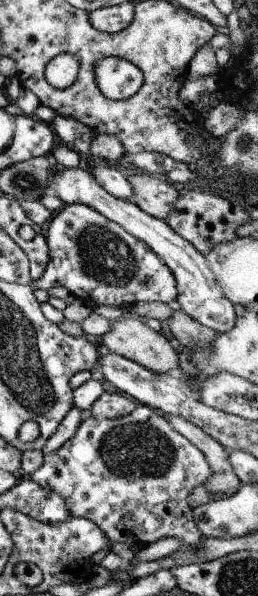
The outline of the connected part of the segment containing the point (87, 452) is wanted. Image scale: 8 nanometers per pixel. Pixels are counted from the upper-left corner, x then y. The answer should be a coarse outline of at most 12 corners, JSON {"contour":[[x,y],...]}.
{"contour":[[159,412],[82,420],[30,474],[109,544],[202,544],[211,471]]}

